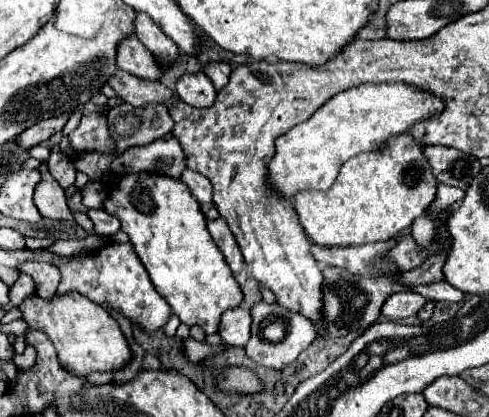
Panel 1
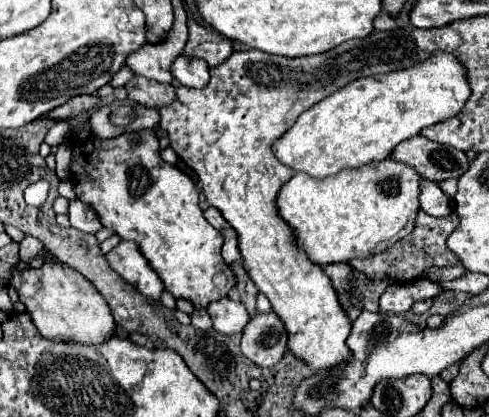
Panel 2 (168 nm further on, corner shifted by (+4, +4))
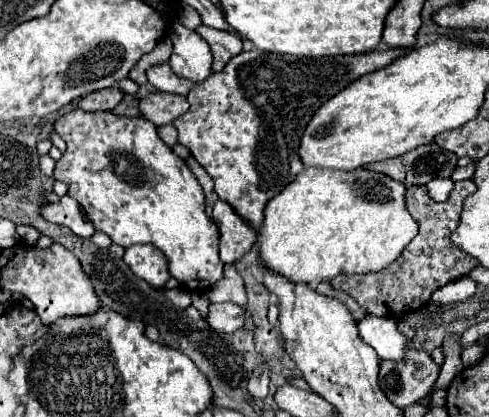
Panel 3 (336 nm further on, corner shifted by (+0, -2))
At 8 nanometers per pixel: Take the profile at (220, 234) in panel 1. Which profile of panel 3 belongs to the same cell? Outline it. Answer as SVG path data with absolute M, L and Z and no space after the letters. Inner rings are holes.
M218 200L214 204L212 220L220 228L220 260L224 264L234 264L252 250L256 232L244 224L226 202Z

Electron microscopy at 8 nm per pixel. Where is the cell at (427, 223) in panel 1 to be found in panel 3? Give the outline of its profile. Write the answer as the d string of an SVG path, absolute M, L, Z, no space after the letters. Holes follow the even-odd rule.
M440 178L440 180L432 180L430 184L426 184L428 196L434 202L444 202L448 198L448 192L452 190L452 186L454 186L454 182L450 178Z

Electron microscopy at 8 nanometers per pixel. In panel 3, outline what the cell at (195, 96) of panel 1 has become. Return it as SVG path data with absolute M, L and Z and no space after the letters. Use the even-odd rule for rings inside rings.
M180 22L170 28L168 34L174 42L170 56L170 68L192 82L202 82L212 74L212 54L208 44L194 32L184 28Z

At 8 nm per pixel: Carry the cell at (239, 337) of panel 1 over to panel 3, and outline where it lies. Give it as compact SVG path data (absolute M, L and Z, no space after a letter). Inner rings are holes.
M210 304L208 322L216 332L236 332L246 324L246 310L238 304Z

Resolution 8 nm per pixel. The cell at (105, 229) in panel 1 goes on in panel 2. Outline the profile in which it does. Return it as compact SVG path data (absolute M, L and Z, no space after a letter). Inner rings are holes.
M70 200L68 202L68 218L72 228L80 230L80 232L98 232L102 228L102 224L98 222L98 216L94 214L94 210L90 206L86 206L80 200Z

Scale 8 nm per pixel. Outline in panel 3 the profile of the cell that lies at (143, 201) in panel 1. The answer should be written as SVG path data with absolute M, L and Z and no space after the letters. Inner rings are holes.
M74 110L58 120L56 134L66 140L68 148L56 162L54 178L68 184L68 194L80 202L98 232L108 234L112 242L124 248L132 244L150 244L158 248L168 260L170 276L188 290L208 290L224 276L224 262L218 258L220 232L214 220L204 212L202 186L188 170L186 162L158 138L156 126L150 120L142 116L116 116L112 112Z

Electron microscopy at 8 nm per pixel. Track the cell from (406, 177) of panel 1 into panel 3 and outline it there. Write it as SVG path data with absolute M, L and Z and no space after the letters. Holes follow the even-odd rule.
M304 168L294 182L290 182L278 196L274 196L264 210L264 224L260 228L258 240L256 240L256 248L260 258L266 262L266 266L282 276L286 276L292 282L320 282L320 280L332 280L338 274L366 274L366 272L378 272L382 268L386 268L388 264L392 264L392 260L396 260L402 250L406 248L406 244L410 244L410 240L414 240L414 236L418 234L418 224L416 220L410 216L408 208L406 208L406 186L398 184L396 180L390 180L390 176L382 176L378 172L372 170L364 170L358 168L354 172L334 172L334 170L322 170L322 168Z

